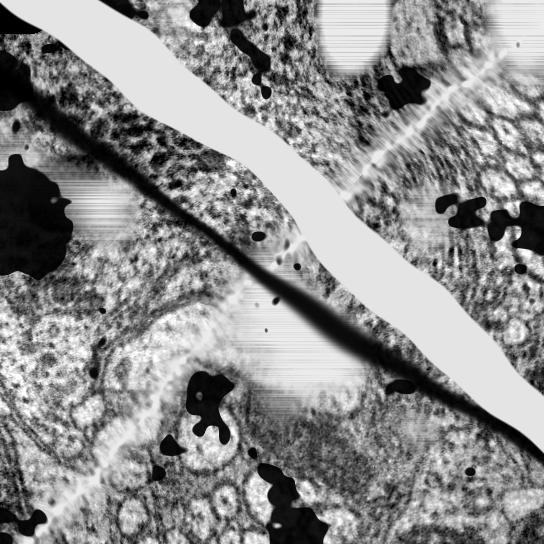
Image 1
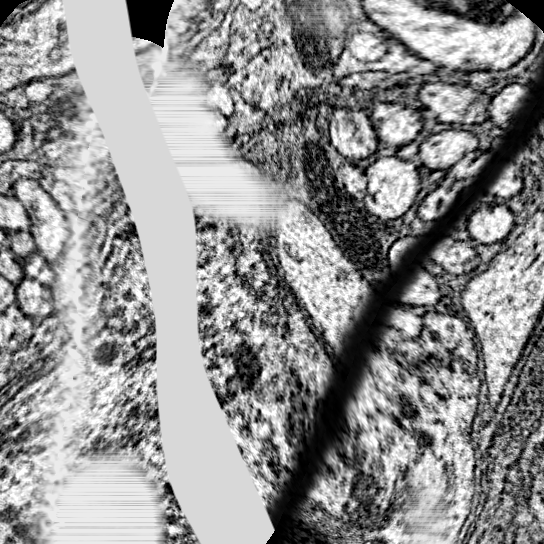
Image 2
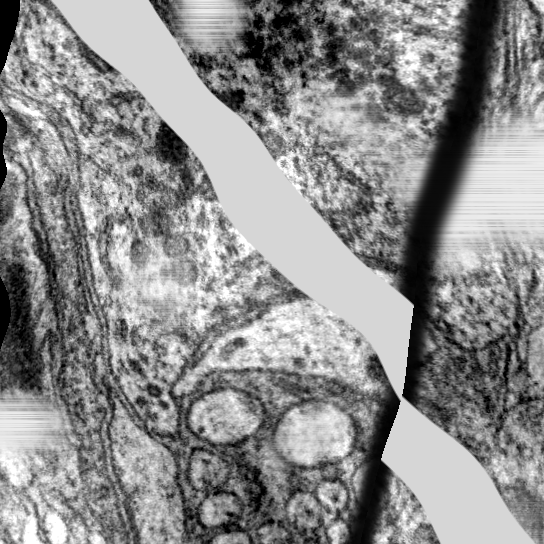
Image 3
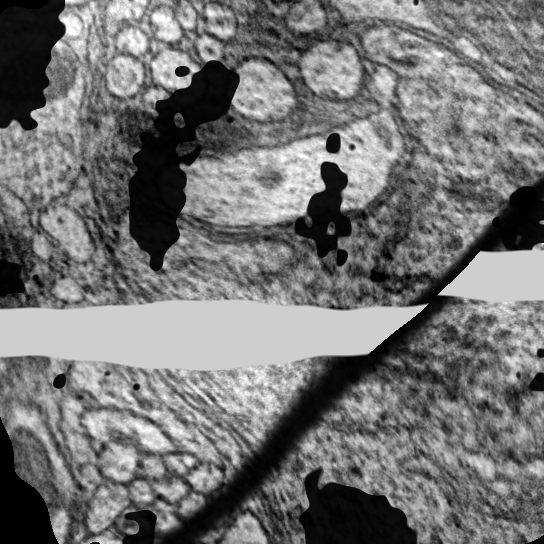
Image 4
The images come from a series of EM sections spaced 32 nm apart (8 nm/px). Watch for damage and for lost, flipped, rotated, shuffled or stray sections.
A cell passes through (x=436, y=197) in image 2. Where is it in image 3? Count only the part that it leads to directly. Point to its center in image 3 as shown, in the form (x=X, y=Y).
(x=333, y=495)

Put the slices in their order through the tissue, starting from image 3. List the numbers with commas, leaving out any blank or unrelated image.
3, 4, 1, 2

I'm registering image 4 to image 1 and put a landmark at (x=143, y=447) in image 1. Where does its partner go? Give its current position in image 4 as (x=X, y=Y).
(x=304, y=48)

